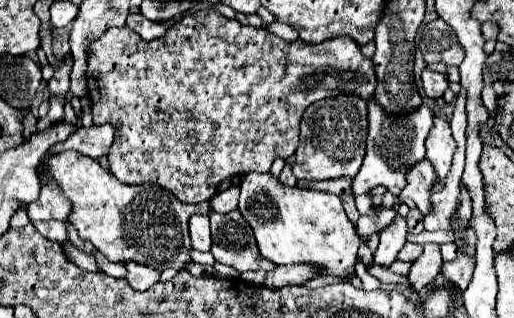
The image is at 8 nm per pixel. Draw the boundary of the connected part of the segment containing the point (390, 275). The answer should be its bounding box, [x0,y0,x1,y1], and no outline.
[367,262,411,288]

